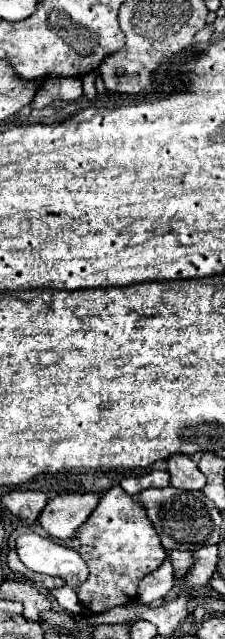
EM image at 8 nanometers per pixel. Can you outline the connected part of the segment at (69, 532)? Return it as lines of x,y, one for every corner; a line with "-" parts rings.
69,493
51,499
39,515
39,525
51,537
73,539
77,529
87,521
93,507
97,507
99,495
93,493

